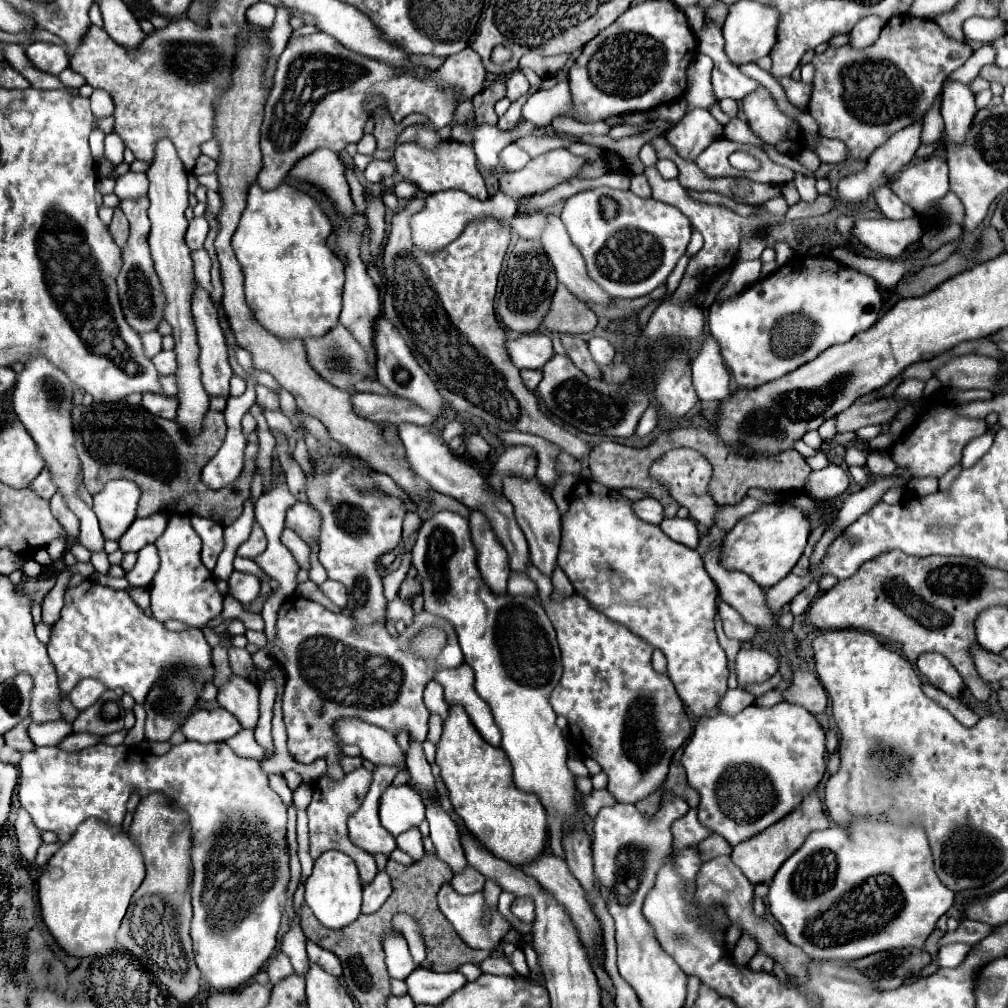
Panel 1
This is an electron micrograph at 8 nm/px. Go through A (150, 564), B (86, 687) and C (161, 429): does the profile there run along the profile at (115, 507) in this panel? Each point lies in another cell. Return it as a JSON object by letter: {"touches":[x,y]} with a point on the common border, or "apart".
{"A":"apart","B":"apart","C":{"touches":[127,479]}}

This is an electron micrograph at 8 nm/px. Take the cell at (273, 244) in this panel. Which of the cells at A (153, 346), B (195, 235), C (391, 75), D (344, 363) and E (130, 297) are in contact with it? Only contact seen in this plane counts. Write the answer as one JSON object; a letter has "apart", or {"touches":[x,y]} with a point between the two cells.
{"A":"apart","B":"apart","C":{"touches":[269,190]},"D":{"touches":[322,335]},"E":"apart"}

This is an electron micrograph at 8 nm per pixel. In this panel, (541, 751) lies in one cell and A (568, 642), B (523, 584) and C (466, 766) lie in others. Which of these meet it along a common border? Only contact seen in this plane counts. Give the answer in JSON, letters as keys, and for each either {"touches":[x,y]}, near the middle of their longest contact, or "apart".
{"A":{"touches":[560,654]},"B":{"touches":[521,594]},"C":{"touches":[519,787]}}

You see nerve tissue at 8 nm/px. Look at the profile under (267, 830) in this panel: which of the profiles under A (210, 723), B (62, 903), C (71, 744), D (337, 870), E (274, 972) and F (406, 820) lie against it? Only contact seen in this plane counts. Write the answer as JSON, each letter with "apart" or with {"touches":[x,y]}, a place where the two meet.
{"A":{"touches":[205,742]},"B":{"touches":[88,819]},"C":{"touches":[77,750]},"D":"apart","E":{"touches":[269,958]},"F":"apart"}

